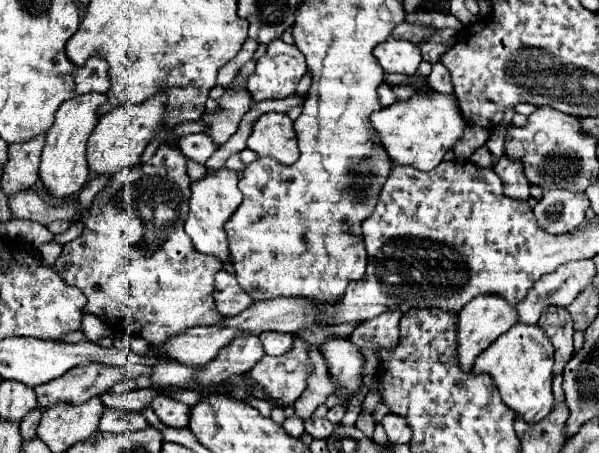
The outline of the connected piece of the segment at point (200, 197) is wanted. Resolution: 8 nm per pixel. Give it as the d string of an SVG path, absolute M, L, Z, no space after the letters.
M221 168L215 174L207 174L203 180L191 184L191 198L189 198L189 218L185 222L185 232L191 236L195 250L201 254L217 256L221 262L231 262L227 236L225 236L225 222L233 216L233 212L241 204L241 190L237 188L237 174L229 168Z

